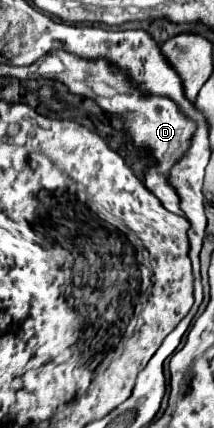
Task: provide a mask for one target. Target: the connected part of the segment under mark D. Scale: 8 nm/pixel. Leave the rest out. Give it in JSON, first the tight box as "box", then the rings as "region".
{"box":[51,51,197,217],"region":[[[59,51],[59,57],[65,65],[65,71],[61,75],[51,76],[51,79],[58,82],[63,81],[71,93],[91,97],[105,111],[111,111],[111,113],[117,113],[123,117],[125,127],[133,137],[133,143],[137,147],[147,147],[153,153],[153,163],[145,171],[145,187],[153,195],[157,195],[157,199],[171,213],[185,217],[181,211],[179,195],[175,193],[175,187],[169,183],[169,171],[181,157],[185,157],[187,149],[191,147],[191,139],[195,135],[197,123],[191,117],[187,117],[175,101],[161,97],[161,95],[143,93],[143,89],[121,67],[115,67],[107,59],[83,59],[83,57],[71,55],[67,51]]]}

